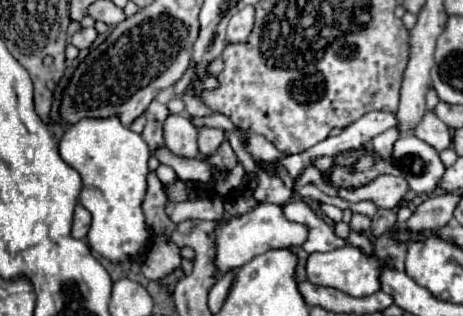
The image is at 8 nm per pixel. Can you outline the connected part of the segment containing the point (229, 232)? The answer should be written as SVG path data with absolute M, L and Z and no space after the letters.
M258 202L250 212L242 214L242 216L230 216L230 218L218 220L214 234L216 234L216 258L214 258L216 278L222 278L230 270L240 268L242 264L250 262L254 256L258 256L266 250L302 246L308 236L308 230L302 224L288 222L278 204Z

